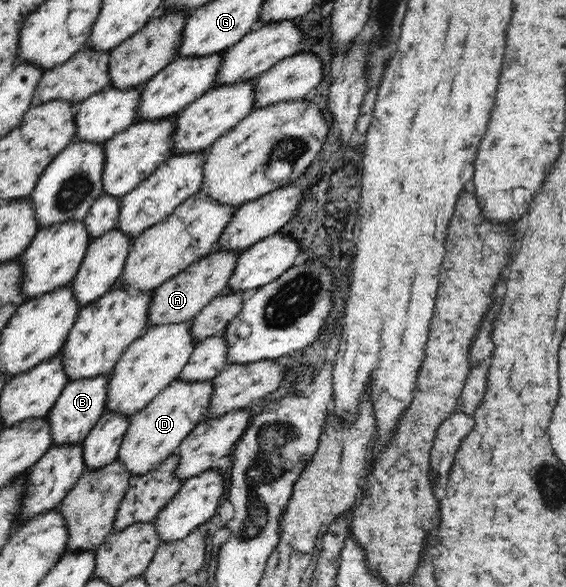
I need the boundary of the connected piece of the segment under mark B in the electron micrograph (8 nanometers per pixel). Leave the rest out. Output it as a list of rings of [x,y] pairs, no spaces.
[[[110,373],[69,381],[47,416],[52,426],[54,444],[73,444],[82,442],[88,437],[88,433],[106,411],[108,387],[110,387]]]

